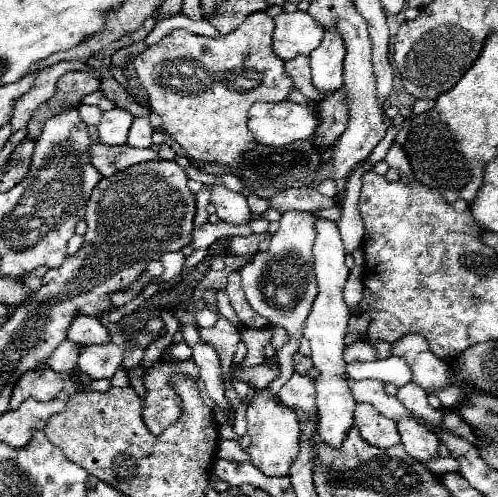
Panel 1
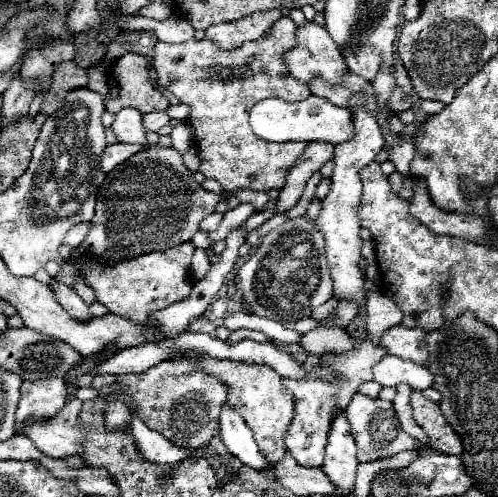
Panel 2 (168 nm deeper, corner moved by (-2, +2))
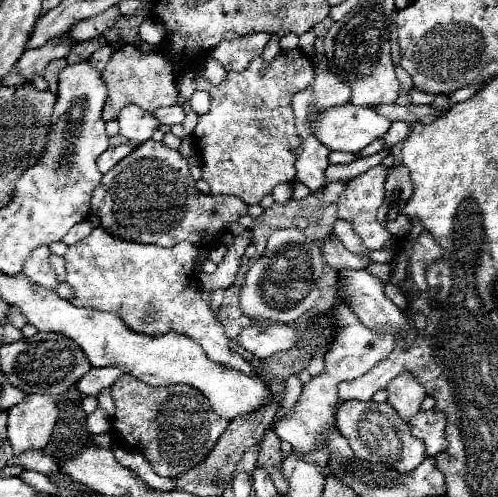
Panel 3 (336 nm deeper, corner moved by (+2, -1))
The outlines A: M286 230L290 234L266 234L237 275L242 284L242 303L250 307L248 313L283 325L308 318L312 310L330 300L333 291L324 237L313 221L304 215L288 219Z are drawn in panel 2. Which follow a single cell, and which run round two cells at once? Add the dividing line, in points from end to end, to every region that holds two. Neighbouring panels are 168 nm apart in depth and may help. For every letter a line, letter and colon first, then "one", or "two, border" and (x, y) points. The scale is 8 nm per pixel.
A: one

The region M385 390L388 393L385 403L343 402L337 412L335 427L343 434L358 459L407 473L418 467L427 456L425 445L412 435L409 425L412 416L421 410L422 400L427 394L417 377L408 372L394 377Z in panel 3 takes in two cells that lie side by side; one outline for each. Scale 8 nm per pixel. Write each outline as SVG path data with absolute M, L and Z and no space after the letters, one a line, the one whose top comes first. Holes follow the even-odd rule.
M408 372L394 377L385 390L388 393L387 403L406 422L410 422L412 416L421 410L422 400L427 395L417 377Z
M358 400L343 402L336 419L335 427L343 434L358 459L396 469L399 473L407 473L418 467L427 456L425 445L412 435L409 422L401 419L387 402Z

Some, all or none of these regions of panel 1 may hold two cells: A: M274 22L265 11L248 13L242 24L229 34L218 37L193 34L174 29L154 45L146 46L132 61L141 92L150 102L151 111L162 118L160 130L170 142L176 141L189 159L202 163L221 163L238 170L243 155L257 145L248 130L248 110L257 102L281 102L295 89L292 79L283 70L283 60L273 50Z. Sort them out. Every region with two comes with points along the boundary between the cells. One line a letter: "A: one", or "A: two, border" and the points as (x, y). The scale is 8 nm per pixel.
A: one

